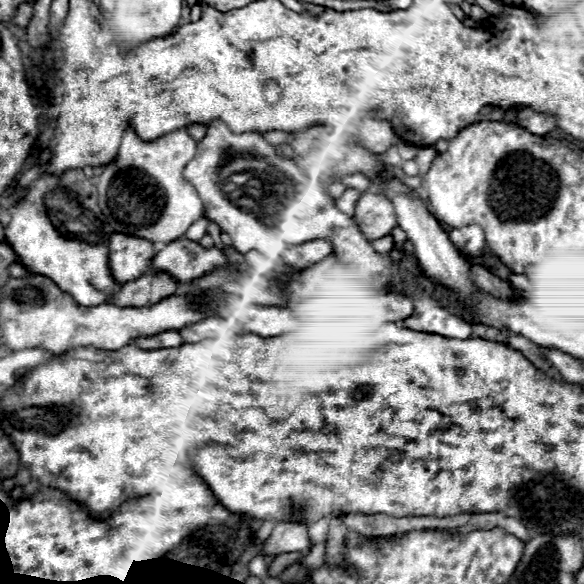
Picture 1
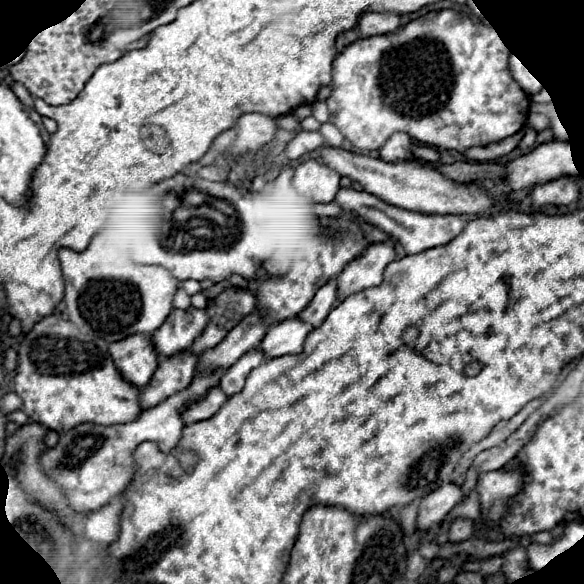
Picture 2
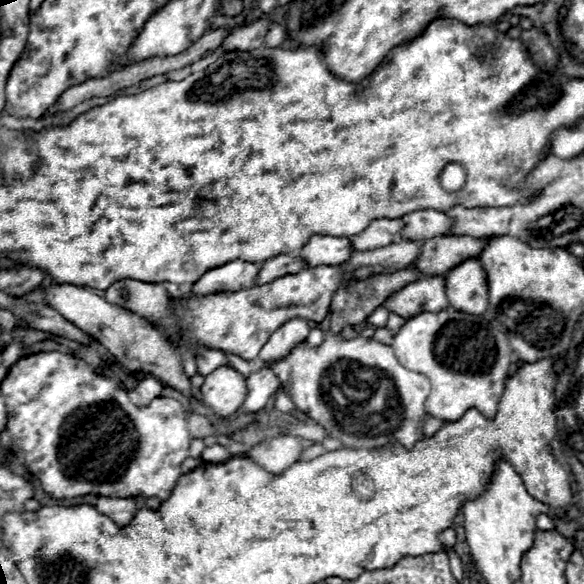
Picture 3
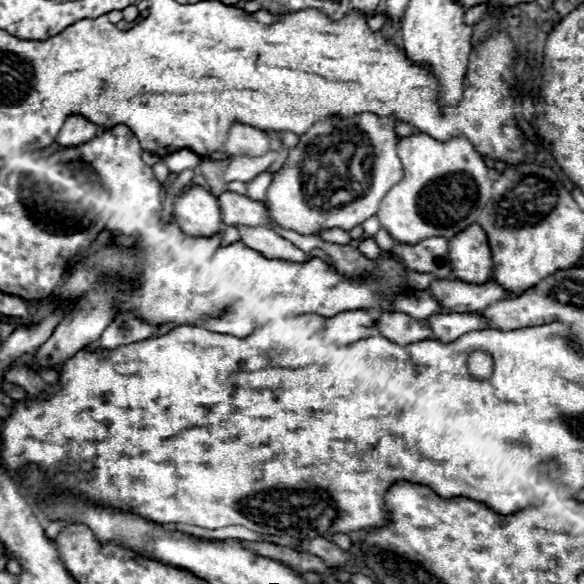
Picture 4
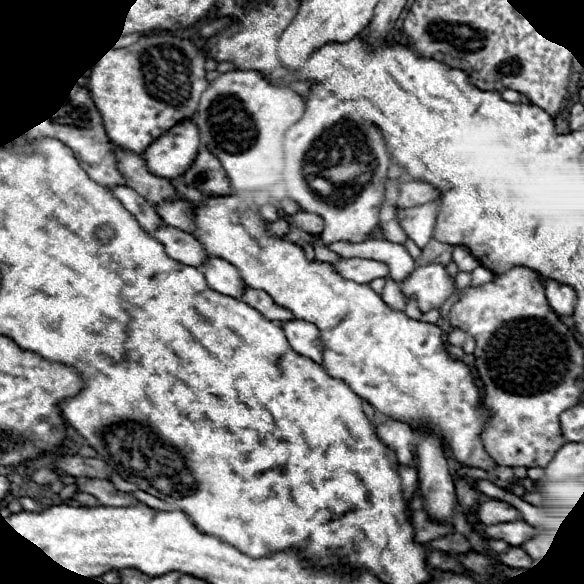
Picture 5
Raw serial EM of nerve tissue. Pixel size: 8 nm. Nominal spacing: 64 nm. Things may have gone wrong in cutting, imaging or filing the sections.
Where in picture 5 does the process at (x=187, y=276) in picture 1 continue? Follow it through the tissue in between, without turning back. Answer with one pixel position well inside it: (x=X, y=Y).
(x=205, y=174)

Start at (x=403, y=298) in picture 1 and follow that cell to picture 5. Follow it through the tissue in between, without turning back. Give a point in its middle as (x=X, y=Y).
(x=302, y=337)

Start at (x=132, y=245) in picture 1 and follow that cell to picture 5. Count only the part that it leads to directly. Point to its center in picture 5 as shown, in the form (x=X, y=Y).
(x=170, y=158)

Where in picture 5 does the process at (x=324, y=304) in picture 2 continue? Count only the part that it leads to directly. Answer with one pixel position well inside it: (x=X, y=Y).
(x=258, y=300)

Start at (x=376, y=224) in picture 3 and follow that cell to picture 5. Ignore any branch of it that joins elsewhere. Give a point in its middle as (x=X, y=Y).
(x=185, y=250)

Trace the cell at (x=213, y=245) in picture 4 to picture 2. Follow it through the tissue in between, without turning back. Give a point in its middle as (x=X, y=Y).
(x=416, y=232)

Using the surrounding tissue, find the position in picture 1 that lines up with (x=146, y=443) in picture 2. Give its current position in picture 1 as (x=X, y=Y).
(x=82, y=330)

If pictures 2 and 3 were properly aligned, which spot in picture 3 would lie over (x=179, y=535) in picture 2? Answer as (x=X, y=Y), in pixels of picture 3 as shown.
(x=487, y=109)

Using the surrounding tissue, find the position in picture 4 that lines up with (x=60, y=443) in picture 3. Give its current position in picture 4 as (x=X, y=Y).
(x=23, y=203)

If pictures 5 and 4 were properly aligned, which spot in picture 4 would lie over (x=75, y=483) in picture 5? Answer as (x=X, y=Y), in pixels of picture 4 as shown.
(x=339, y=573)

